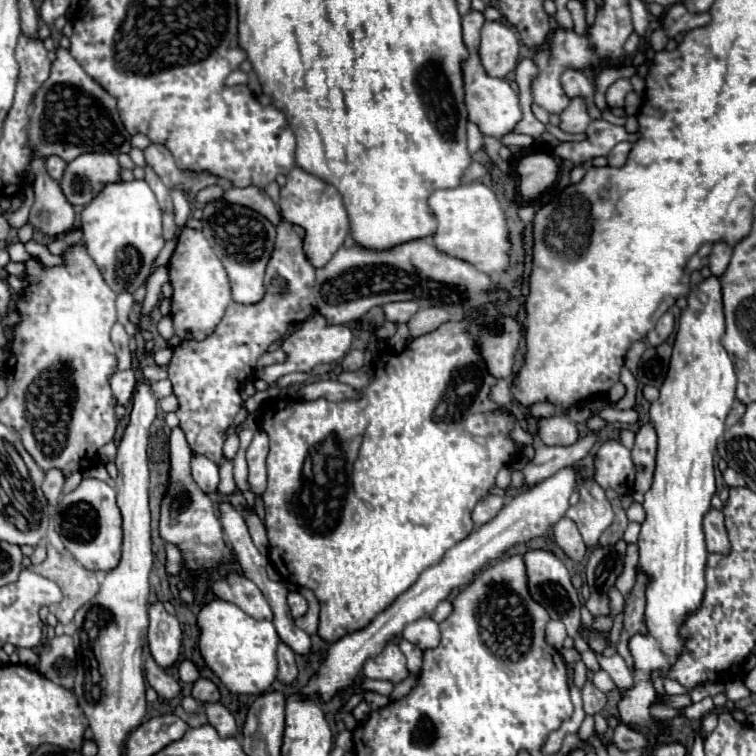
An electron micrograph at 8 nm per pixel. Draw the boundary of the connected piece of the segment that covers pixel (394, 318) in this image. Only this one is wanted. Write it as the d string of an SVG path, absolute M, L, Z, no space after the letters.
M398 301L398 303L386 303L384 305L386 321L392 321L396 325L408 323L416 311L418 311L418 305L414 305L414 301Z

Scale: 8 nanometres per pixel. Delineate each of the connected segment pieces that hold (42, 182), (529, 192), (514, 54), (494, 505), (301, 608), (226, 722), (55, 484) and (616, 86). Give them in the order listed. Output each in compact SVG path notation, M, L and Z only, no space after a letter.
M32 159L34 173L34 205L30 209L30 225L40 229L46 237L58 237L72 229L74 209L62 197L58 181L54 181L44 167L44 161Z
M528 153L518 159L516 175L522 201L534 201L558 177L558 165L548 153Z
M486 21L482 27L480 61L490 77L508 77L518 63L518 37L506 23Z
M486 495L482 497L476 507L472 509L472 521L478 525L478 523L486 523L490 521L490 517L494 517L494 513L498 513L498 509L502 509L504 505L504 497L498 497L498 495Z
M288 593L288 607L290 607L292 617L302 617L308 609L308 603L300 593Z
M204 703L206 715L208 715L208 723L218 731L220 737L236 737L238 729L236 729L236 721L232 717L232 713L222 705L222 703Z
M50 469L42 483L42 491L44 491L50 507L54 507L58 503L60 495L62 495L62 485L64 485L64 475L58 469Z
M618 79L618 81L614 81L614 83L608 87L606 103L608 103L608 105L624 105L624 97L626 97L628 91L632 91L628 79Z

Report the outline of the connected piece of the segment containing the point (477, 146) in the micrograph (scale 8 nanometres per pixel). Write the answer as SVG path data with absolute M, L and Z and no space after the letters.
M468 123L468 149L470 153L480 151L484 145L484 135L480 133L480 129L474 123Z

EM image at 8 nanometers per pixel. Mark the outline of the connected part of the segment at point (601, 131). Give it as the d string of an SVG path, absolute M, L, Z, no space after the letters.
M592 121L586 129L586 139L578 143L560 143L554 153L574 165L590 161L594 157L606 157L612 147L620 141L638 141L640 133L628 133L620 125L612 125L608 121Z

